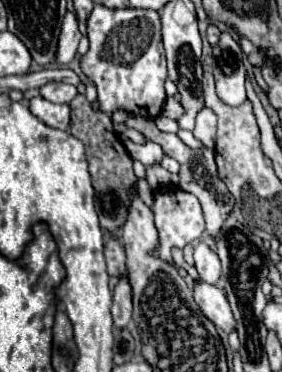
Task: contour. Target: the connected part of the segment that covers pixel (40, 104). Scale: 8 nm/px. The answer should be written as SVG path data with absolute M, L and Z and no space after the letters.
M33 97L29 101L29 111L45 125L55 127L55 129L69 129L69 105L59 105L59 103L51 103L43 97Z

